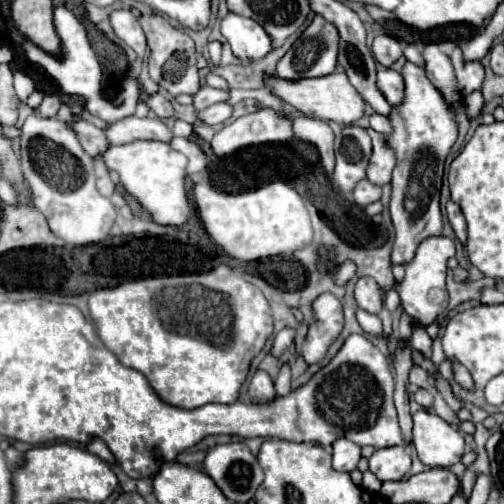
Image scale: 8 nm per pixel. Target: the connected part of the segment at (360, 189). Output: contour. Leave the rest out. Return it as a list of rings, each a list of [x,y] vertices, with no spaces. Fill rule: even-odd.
[[[361,179],[361,183],[357,183],[357,187],[355,187],[353,193],[351,193],[351,199],[353,199],[357,205],[365,207],[365,205],[381,199],[381,187],[369,183],[369,179]]]

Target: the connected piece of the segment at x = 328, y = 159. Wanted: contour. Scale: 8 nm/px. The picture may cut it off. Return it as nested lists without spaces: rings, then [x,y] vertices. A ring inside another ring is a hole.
[[[291,115],[287,117],[293,121],[295,137],[307,143],[313,143],[319,149],[321,163],[327,175],[331,177],[333,167],[335,167],[335,153],[333,153],[333,131],[329,129],[329,125],[315,119],[307,119],[307,117],[291,117]]]

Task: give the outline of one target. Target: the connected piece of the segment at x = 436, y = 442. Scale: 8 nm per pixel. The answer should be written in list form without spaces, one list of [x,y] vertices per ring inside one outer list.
[[[421,409],[413,415],[413,445],[419,459],[429,467],[451,467],[465,453],[465,441],[437,413]]]

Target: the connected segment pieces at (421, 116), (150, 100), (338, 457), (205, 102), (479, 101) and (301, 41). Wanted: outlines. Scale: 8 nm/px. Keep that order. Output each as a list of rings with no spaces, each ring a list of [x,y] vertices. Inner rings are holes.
[[[407,61],[401,75],[405,79],[405,97],[403,103],[395,105],[389,113],[393,133],[385,137],[397,157],[391,181],[391,219],[395,227],[395,245],[391,255],[393,263],[409,263],[415,255],[417,245],[423,239],[431,235],[441,235],[443,217],[439,207],[439,195],[443,183],[443,167],[449,149],[459,135],[457,113],[461,109],[461,101],[449,103],[445,95],[437,91],[437,87],[433,87],[423,67]]]
[[[141,89],[139,91],[139,101],[143,101],[159,119],[173,117],[171,101],[165,95],[161,95],[161,93],[147,93],[145,89]]]
[[[341,437],[333,443],[333,469],[335,471],[353,471],[361,459],[361,447],[353,441]]]
[[[201,87],[197,93],[195,93],[195,111],[203,111],[207,109],[209,105],[215,105],[219,101],[227,101],[229,97],[229,91],[221,91],[221,89],[213,89],[213,87]]]
[[[473,91],[473,93],[465,95],[463,97],[463,105],[465,105],[465,111],[467,111],[469,119],[479,117],[479,113],[483,109],[483,95],[481,95],[481,91]]]
[[[315,15],[309,27],[301,33],[301,37],[295,41],[295,45],[283,55],[283,59],[277,65],[277,77],[283,79],[301,79],[301,77],[321,77],[329,75],[337,67],[337,51],[339,51],[339,35],[337,27],[329,23],[325,17]]]

